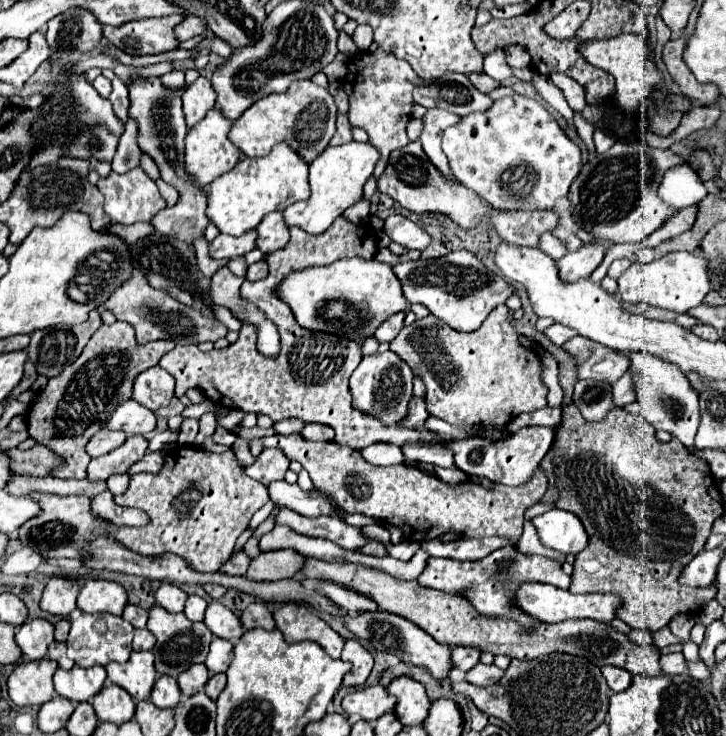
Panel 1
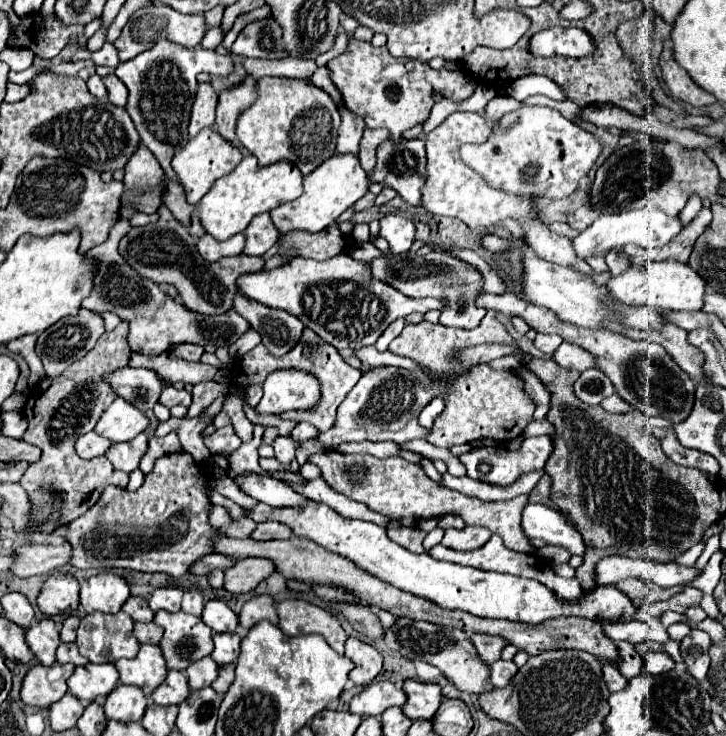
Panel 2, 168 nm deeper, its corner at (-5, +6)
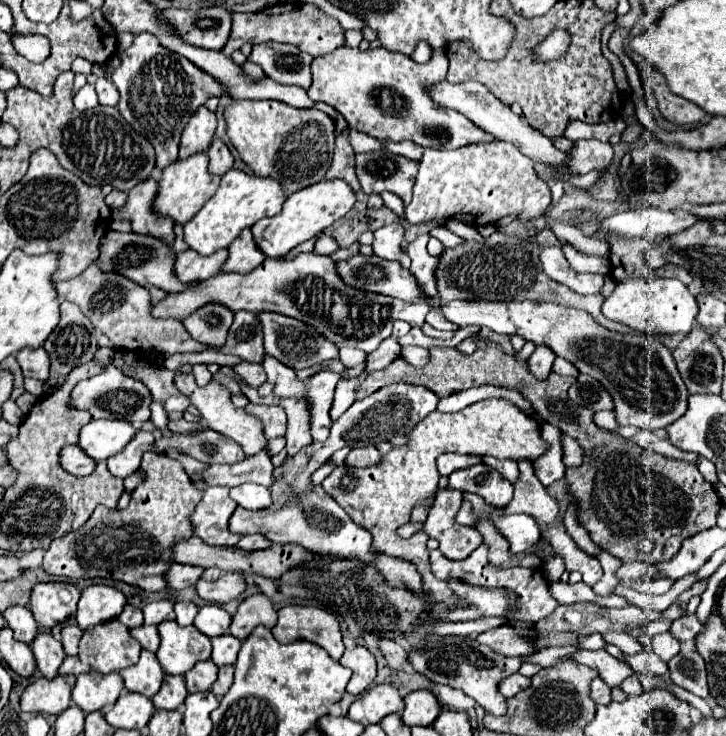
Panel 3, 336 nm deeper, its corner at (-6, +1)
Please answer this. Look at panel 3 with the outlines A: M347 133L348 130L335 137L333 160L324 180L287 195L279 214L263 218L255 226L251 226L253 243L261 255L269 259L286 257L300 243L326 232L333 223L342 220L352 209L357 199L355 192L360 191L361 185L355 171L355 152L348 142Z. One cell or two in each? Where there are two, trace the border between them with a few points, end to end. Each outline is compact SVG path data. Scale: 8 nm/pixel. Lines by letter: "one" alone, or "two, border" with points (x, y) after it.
A: two, border (325, 179), (343, 179), (355, 191)

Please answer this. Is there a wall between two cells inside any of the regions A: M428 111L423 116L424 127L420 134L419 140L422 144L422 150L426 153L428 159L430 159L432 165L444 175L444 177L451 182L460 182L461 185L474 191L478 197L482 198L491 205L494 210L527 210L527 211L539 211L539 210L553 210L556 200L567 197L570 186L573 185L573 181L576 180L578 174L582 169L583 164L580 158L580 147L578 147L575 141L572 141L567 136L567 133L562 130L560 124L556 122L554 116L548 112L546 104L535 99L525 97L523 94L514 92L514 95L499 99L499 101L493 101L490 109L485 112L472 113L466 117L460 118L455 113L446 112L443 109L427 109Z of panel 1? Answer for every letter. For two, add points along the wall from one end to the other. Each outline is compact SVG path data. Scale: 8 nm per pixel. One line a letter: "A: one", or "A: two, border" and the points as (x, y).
A: two, border (461, 119), (443, 131), (440, 144), (450, 172), (456, 180)

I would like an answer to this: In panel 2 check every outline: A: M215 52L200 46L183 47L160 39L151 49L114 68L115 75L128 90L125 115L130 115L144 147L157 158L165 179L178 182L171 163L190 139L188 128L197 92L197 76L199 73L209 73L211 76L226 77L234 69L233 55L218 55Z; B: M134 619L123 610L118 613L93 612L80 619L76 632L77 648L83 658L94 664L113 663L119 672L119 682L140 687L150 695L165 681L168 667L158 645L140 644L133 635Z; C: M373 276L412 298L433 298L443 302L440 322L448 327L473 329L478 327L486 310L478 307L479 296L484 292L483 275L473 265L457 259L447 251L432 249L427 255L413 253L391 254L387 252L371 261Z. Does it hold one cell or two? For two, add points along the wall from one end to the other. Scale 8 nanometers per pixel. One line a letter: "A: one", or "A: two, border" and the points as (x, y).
A: one
B: two, border (140, 644), (134, 656), (130, 658), (122, 657), (113, 663)
C: one

